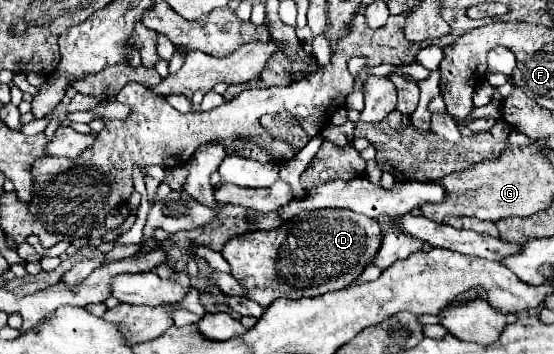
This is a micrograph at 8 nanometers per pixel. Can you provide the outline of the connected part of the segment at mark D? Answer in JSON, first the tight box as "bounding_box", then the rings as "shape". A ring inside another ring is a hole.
{"bounding_box":[221,209,381,307],"shape":[[[319,209],[319,211],[303,211],[297,217],[283,223],[279,229],[271,231],[253,231],[239,235],[225,243],[221,255],[231,265],[231,275],[247,289],[249,299],[257,301],[261,307],[267,307],[271,301],[279,297],[317,297],[329,291],[339,291],[351,285],[367,263],[373,259],[381,245],[381,229],[379,223],[367,215],[353,213],[349,209]]]}

